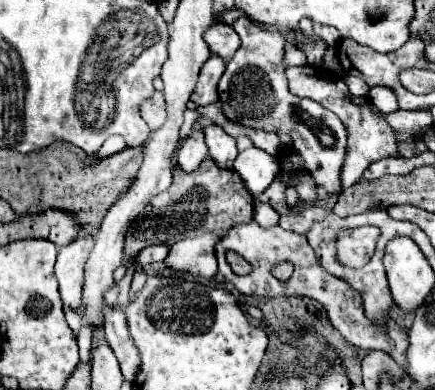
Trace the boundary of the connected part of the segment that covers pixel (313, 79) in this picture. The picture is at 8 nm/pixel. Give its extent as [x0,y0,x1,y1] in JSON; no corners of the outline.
[286,67,396,189]

